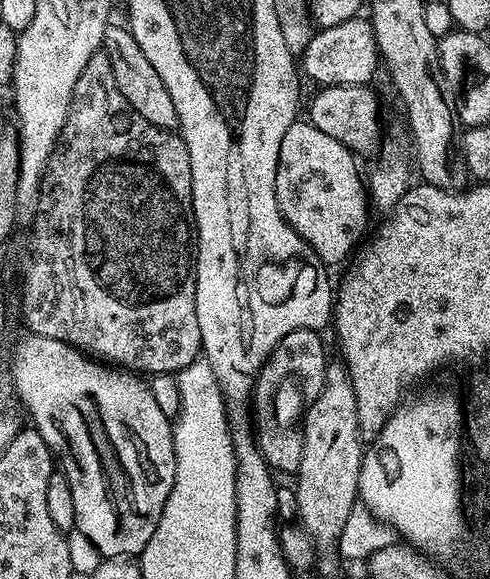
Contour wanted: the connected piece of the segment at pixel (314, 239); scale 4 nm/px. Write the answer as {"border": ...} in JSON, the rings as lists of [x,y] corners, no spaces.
{"border":[[[298,119],[291,123],[291,127],[287,127],[287,135],[283,135],[283,143],[279,147],[279,163],[275,171],[275,199],[279,203],[279,211],[283,215],[286,223],[303,238],[311,247],[311,251],[315,251],[315,255],[327,267],[337,265],[349,252],[354,252],[353,247],[357,243],[357,239],[364,233],[365,224],[369,221],[369,209],[371,210],[371,202],[367,196],[367,185],[363,180],[363,173],[357,170],[358,158],[347,147],[343,147],[343,143],[339,143],[339,139],[331,139],[331,135],[326,135],[323,131],[319,131],[319,127],[315,127],[308,119]]]}

